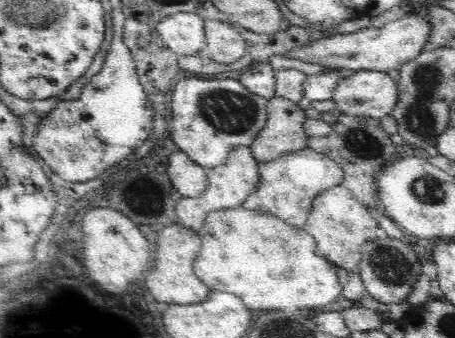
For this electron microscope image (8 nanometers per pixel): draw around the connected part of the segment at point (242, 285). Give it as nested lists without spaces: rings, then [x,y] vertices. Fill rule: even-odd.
[[[237,207],[213,211],[207,214],[200,235],[200,249],[193,270],[209,290],[223,290],[239,296],[251,310],[299,310],[321,308],[336,302],[342,287],[337,280],[335,266],[317,254],[315,239],[306,230],[299,230],[273,215]]]

